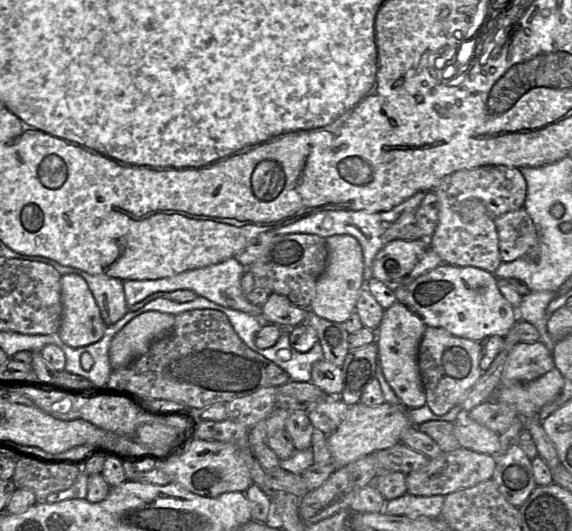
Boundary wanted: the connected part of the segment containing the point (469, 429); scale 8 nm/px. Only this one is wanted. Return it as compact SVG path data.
M466 415L454 422L454 434L463 448L491 456L500 454L499 434Z

